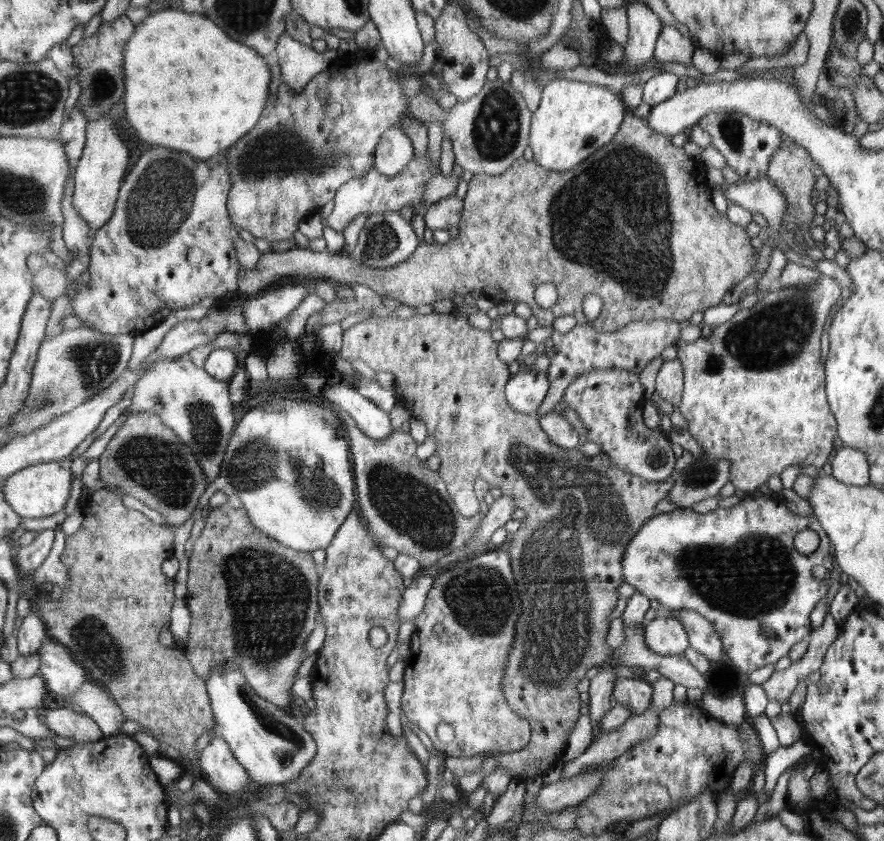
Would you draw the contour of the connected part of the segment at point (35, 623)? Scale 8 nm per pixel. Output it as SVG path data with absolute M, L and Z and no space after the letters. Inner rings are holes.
M31 610L23 618L23 622L17 628L15 636L17 636L17 652L19 652L19 656L31 656L41 648L43 640L47 640L45 622L41 620L41 616L37 612Z

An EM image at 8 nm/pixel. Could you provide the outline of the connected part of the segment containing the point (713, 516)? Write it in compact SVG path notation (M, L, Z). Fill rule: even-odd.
M747 492L747 496L743 496L739 504L731 508L717 508L707 514L699 514L691 508L677 508L665 514L655 512L655 516L647 520L631 538L621 560L625 584L631 584L649 600L657 600L663 610L697 612L707 622L711 622L713 630L719 636L723 654L733 664L731 670L745 676L753 674L759 668L765 668L767 664L775 666L779 658L785 658L789 654L793 644L809 636L813 630L809 626L809 612L819 600L823 600L823 596L831 598L833 594L833 588L829 584L829 574L833 570L829 536L823 532L813 514L807 518L793 516L785 508L783 500L779 500L777 494L773 496L775 498L767 500L755 496L755 492ZM799 530L813 530L819 534L819 548L813 554L799 554L793 548L793 536ZM813 566L825 566L825 570L829 570L825 580L813 580ZM761 626L775 630L777 640L767 640L759 630Z

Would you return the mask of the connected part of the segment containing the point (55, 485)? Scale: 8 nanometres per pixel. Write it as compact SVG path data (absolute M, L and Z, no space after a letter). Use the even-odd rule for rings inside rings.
M65 456L59 462L45 462L45 464L35 464L27 466L15 474L11 474L3 482L3 496L7 504L21 516L21 518L49 518L57 512L61 512L69 500L69 490L71 490L71 462L69 456Z

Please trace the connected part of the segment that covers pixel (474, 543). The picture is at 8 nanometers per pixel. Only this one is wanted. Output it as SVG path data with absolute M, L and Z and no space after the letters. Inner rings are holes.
M501 494L501 498L497 498L497 500L493 502L493 506L489 506L489 510L487 510L487 514L483 516L483 520L479 520L479 532L475 532L473 540L467 544L467 550L453 550L449 556L443 556L443 558L441 558L441 560L437 560L431 568L423 570L423 574L415 576L415 578L411 580L411 584L409 584L407 592L403 592L403 600L401 600L401 606L399 606L399 620L401 620L401 622L415 620L415 616L425 608L425 598L427 598L427 592L429 592L429 590L431 590L431 586L433 586L433 578L437 576L437 570L439 570L439 568L443 568L443 566L447 566L449 562L457 562L459 558L471 558L471 556L481 554L481 552L489 546L489 540L491 540L493 532L495 532L497 528L503 528L503 526L505 526L505 522L507 522L507 520L511 520L513 510L515 510L513 498L511 498L509 494Z

